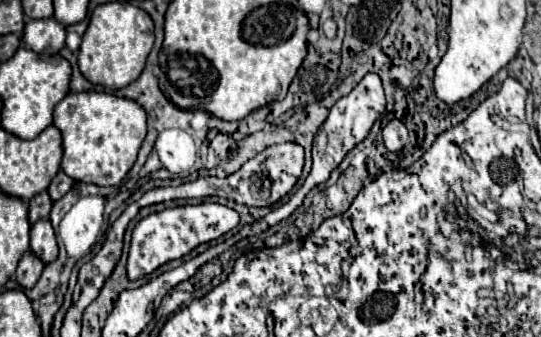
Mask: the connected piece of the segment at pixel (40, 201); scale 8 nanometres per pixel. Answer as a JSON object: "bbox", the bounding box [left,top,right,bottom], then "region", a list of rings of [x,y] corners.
{"bbox":[28,193,52,223],"region":[[[38,193],[36,197],[32,197],[28,201],[28,221],[30,223],[36,223],[40,219],[46,219],[48,213],[50,213],[50,207],[52,207],[52,201],[48,197],[48,193]]]}

